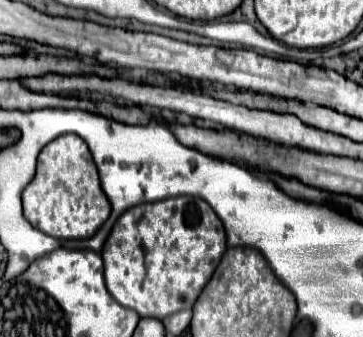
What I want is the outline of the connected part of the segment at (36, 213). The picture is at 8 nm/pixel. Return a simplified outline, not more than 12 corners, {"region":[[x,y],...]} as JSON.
{"region":[[79,136],[41,150],[23,214],[57,240],[91,238],[109,218]]}

